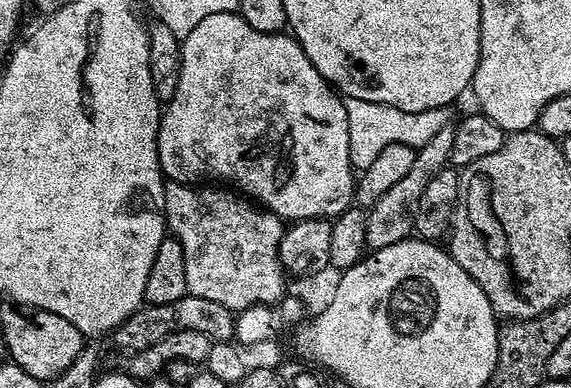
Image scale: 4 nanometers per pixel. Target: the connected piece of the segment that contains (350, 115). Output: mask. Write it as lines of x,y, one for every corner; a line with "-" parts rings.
349,97
344,98
344,107
346,124
350,124
350,160
357,171
370,168
374,156
378,156
378,152
382,152
382,148
390,144
419,148
426,144
426,140
431,140
438,132
442,132
442,128
450,125
449,111
445,108
430,108
426,112
402,112
402,108

